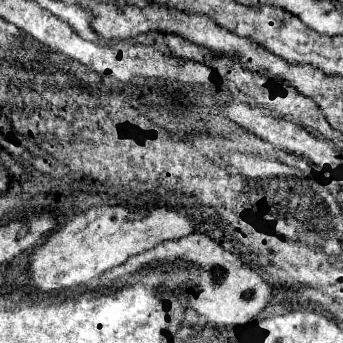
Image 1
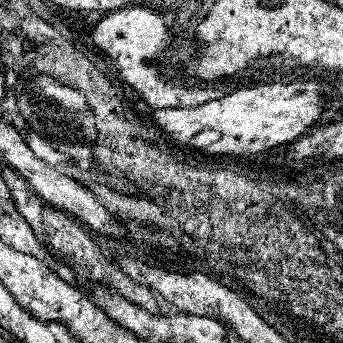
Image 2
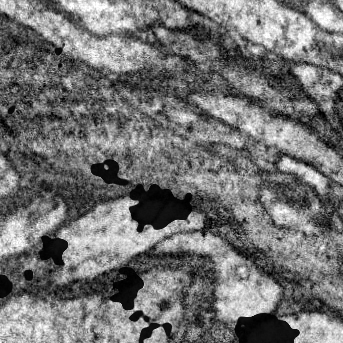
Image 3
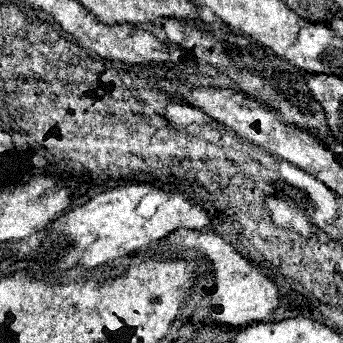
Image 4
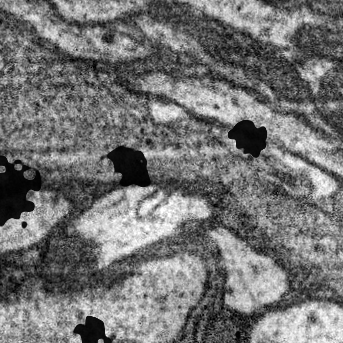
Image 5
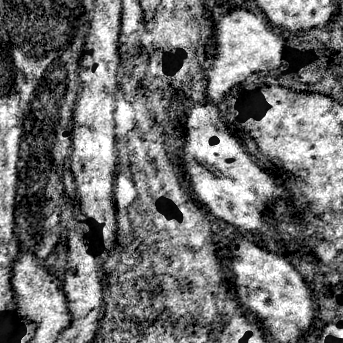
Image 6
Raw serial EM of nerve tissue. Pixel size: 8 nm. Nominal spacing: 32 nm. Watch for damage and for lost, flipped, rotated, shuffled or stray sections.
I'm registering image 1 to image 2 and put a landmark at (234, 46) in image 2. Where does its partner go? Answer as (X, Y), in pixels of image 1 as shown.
(136, 307)

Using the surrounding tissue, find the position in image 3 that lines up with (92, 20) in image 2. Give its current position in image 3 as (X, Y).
(280, 304)

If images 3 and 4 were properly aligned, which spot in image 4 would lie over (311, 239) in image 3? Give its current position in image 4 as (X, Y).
(307, 246)

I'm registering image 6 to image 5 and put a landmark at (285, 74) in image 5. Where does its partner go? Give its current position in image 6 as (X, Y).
(43, 92)

